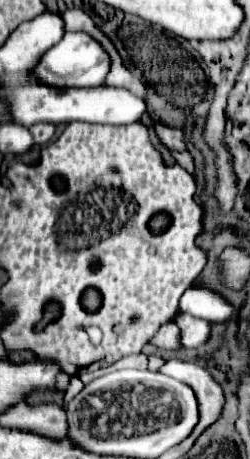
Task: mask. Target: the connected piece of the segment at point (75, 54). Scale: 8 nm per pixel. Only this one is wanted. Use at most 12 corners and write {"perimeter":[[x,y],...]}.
{"perimeter":[[67,32],[33,78],[49,88],[91,88],[109,72],[107,52]]}

